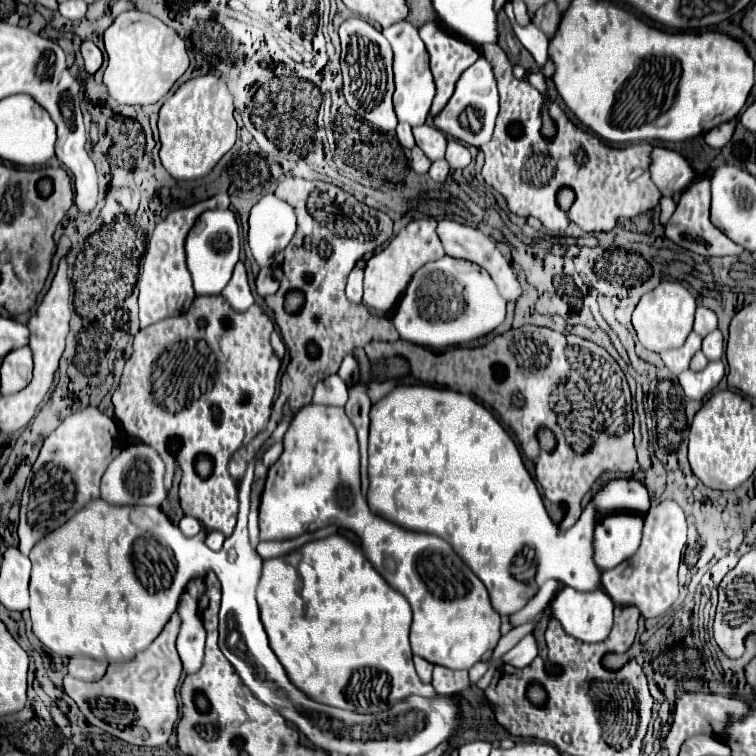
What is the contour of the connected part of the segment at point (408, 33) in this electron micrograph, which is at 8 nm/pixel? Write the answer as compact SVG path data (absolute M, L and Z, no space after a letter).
M396 23L384 29L382 33L390 41L394 51L394 81L396 81L394 111L398 115L398 121L410 123L412 127L424 125L430 111L430 103L434 99L434 79L428 65L428 53L418 37L418 29L414 29L412 23Z

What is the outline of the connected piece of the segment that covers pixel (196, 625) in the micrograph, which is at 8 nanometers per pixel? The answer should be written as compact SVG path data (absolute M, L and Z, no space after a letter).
M184 593L178 605L178 613L182 617L182 627L180 627L180 635L176 641L182 665L184 665L184 673L196 673L202 667L202 659L204 659L204 641L206 641L206 629L202 625L202 621L196 617L198 605L196 601Z

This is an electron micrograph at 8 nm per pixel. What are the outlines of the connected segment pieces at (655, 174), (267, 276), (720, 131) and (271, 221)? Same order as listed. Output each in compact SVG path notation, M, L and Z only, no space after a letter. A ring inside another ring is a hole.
M654 147L650 175L660 193L668 197L680 193L698 177L698 173L692 169L684 155L666 147Z
M270 267L260 269L260 273L256 277L256 291L258 291L260 297L268 297L268 295L272 295L272 293L278 291L278 281L274 279Z
M722 123L720 127L714 127L712 131L708 131L704 135L704 141L712 147L712 149L722 149L734 135L734 125L732 123Z
M274 195L262 197L250 211L248 231L248 245L256 263L266 265L274 253L290 243L294 231L296 215L292 207Z

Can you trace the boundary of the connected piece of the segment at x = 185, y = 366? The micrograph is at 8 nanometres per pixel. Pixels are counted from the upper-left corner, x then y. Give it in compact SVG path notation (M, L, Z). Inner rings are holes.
M222 295L196 297L184 315L158 321L136 333L134 353L112 395L116 421L126 435L142 443L152 443L164 455L168 463L168 489L172 487L174 467L182 469L178 495L184 513L196 517L210 529L222 531L226 537L232 535L238 515L238 483L228 473L228 461L236 449L250 443L266 427L274 403L280 359L270 345L272 331L274 323L260 305L234 311ZM172 441L180 443L176 453L170 451Z

